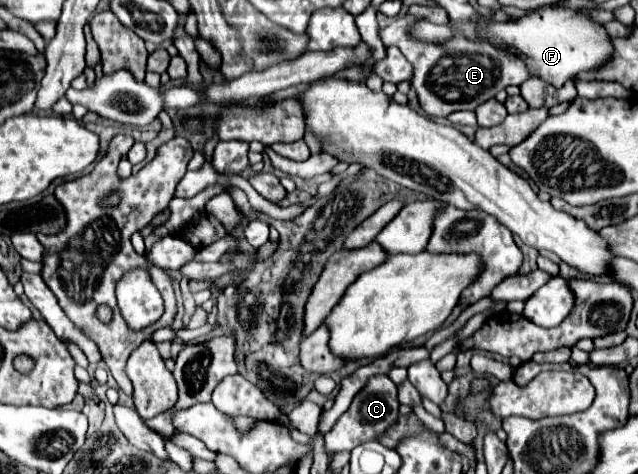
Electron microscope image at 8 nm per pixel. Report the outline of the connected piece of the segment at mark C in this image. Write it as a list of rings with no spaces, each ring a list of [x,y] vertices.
[[[377,375],[373,377],[365,389],[361,389],[351,407],[335,421],[333,429],[325,435],[325,453],[329,457],[333,457],[335,453],[341,453],[341,451],[351,451],[353,447],[365,443],[365,441],[373,441],[377,439],[381,433],[385,433],[391,425],[397,423],[399,419],[399,399],[397,399],[397,393],[395,393],[395,383],[387,377],[387,375]]]

